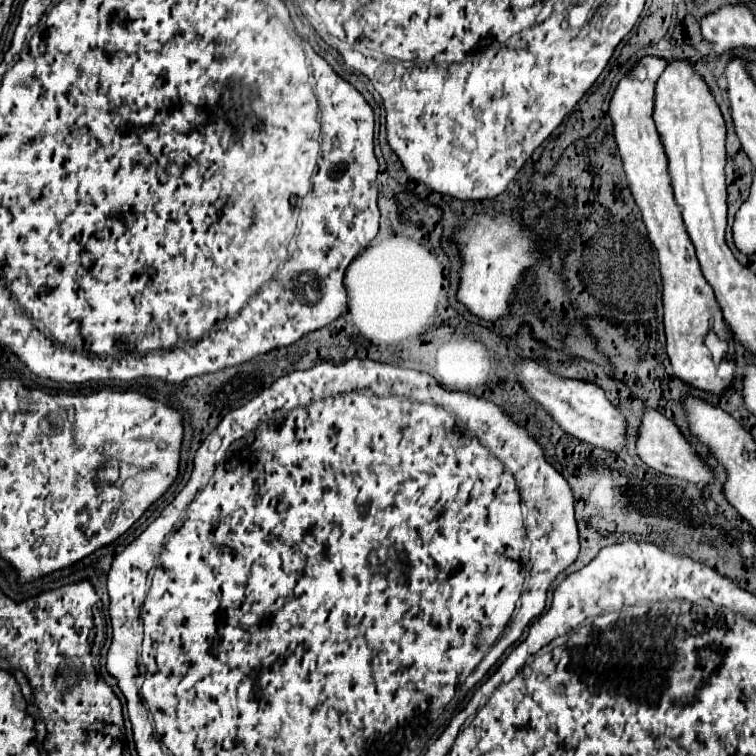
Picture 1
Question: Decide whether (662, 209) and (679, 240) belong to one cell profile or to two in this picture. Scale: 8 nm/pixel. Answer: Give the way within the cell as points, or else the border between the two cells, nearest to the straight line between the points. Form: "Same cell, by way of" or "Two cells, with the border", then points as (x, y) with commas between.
Same cell, by way of (671, 224)

